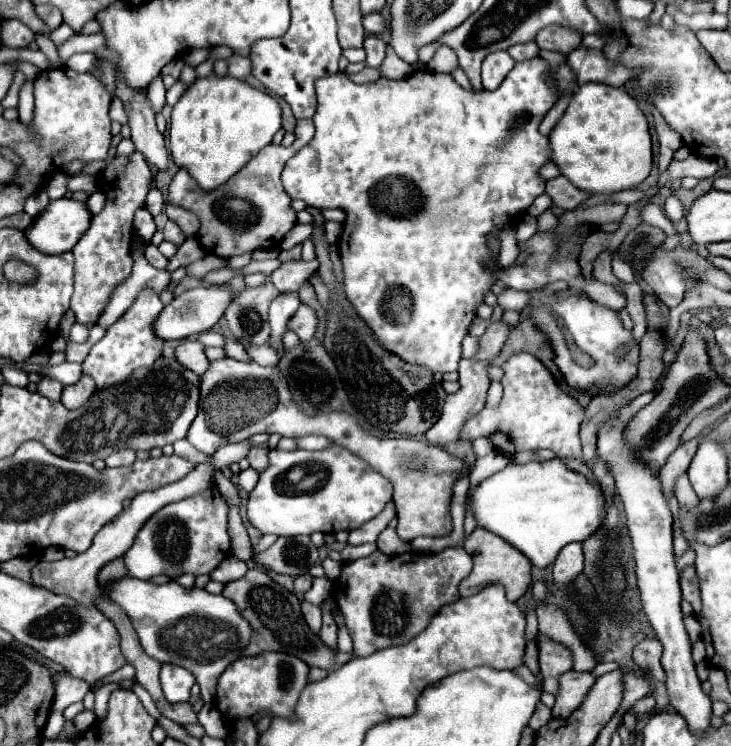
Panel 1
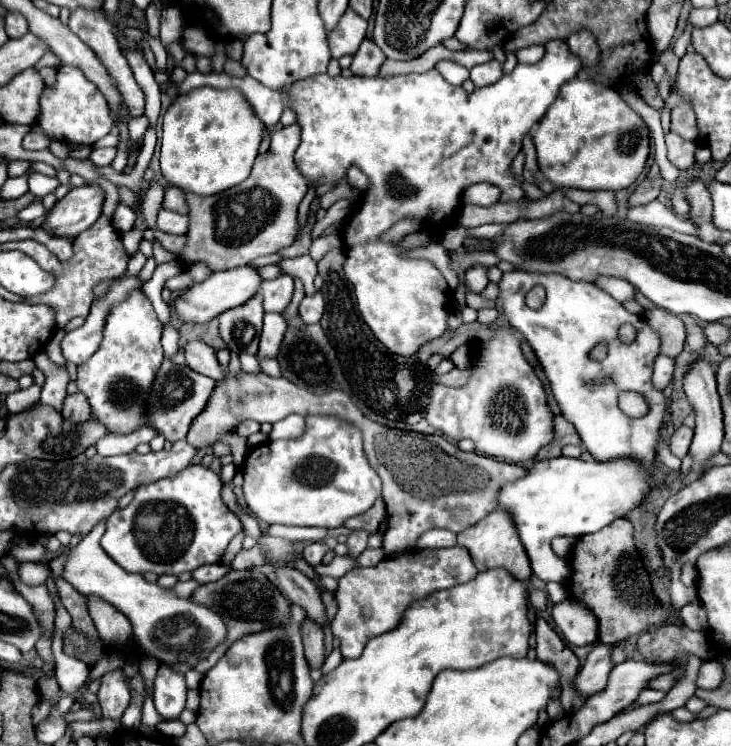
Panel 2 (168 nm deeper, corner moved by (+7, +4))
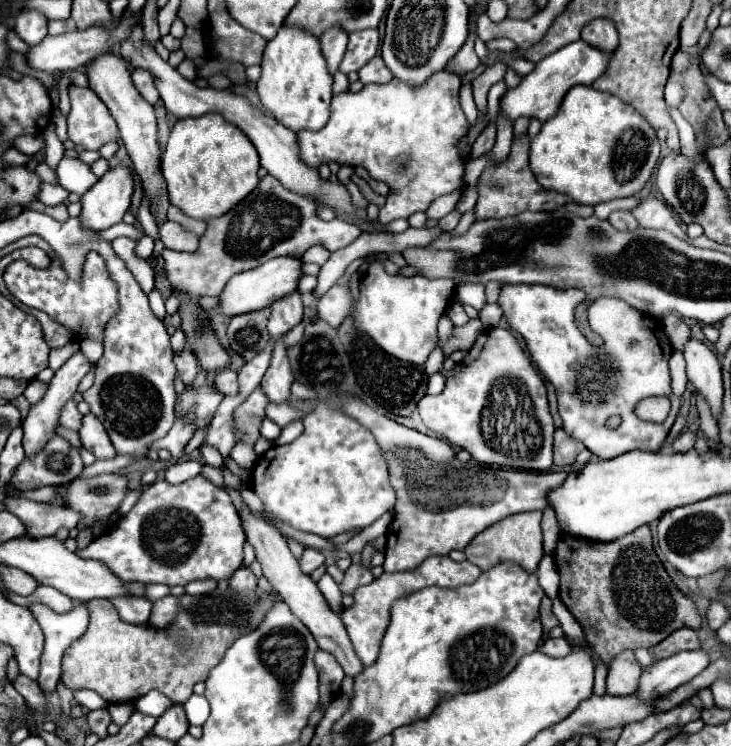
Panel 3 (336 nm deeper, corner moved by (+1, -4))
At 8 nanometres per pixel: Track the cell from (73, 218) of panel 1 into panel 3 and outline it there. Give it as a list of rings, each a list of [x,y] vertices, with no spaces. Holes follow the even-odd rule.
[[[115,166],[107,170],[97,184],[81,198],[81,226],[91,230],[107,230],[123,220],[123,214],[131,206],[133,174],[127,166]]]

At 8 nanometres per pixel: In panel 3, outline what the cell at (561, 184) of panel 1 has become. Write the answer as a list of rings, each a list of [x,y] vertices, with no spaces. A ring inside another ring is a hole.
[[[617,210],[617,212],[611,214],[609,220],[611,220],[611,224],[615,224],[617,230],[635,230],[635,228],[639,228],[637,220],[631,216],[629,210]]]

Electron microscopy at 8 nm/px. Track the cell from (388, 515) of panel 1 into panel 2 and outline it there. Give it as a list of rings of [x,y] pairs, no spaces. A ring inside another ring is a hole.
[[[353,530],[349,536],[347,536],[347,546],[349,546],[349,556],[359,556],[365,548],[367,548],[367,540],[369,540],[369,534],[365,530]]]

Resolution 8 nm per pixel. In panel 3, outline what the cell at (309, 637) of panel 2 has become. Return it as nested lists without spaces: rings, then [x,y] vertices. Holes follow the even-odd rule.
[[[317,650],[315,654],[315,664],[317,664],[317,670],[319,670],[319,692],[321,692],[321,702],[319,702],[319,708],[311,714],[311,720],[309,720],[309,726],[311,728],[317,728],[317,724],[323,720],[325,716],[325,706],[329,706],[329,702],[339,694],[341,690],[341,682],[343,682],[343,668],[337,664],[337,660],[323,652],[323,650]]]

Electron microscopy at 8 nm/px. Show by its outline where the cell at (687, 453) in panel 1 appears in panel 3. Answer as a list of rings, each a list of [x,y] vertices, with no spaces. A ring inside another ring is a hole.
[[[683,430],[683,432],[673,440],[671,448],[673,448],[675,452],[687,452],[687,450],[691,450],[691,448],[693,448],[695,440],[697,440],[695,432],[691,432],[691,430]]]

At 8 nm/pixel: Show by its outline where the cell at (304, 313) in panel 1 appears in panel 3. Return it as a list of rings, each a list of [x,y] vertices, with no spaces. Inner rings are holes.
[[[343,282],[343,284],[335,284],[325,296],[319,298],[317,312],[325,322],[337,328],[349,316],[351,306],[353,306],[353,296],[351,290],[347,288],[347,282]]]

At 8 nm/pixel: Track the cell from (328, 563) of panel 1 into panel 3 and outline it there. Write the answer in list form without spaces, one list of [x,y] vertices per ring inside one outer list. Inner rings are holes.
[[[323,574],[323,578],[317,582],[317,586],[319,586],[323,598],[327,600],[327,604],[331,606],[331,610],[333,610],[335,614],[341,614],[341,612],[343,612],[343,604],[341,604],[343,594],[341,594],[339,586],[335,584],[335,580],[333,580],[329,574]]]

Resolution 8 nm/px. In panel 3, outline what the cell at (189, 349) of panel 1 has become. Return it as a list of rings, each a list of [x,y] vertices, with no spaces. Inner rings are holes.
[[[231,368],[219,370],[217,376],[215,376],[215,388],[217,388],[223,396],[237,396],[237,394],[239,394],[237,372],[233,372]]]

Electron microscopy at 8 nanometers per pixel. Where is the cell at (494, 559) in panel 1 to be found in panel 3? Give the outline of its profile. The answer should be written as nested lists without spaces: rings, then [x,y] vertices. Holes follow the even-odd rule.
[[[535,510],[535,512],[521,512],[521,514],[513,514],[509,518],[503,518],[495,524],[491,524],[489,528],[485,528],[481,534],[477,534],[467,548],[463,550],[467,560],[475,566],[479,566],[481,570],[487,570],[491,566],[495,566],[497,562],[503,560],[513,560],[517,564],[521,564],[527,572],[535,572],[541,558],[543,558],[543,538],[541,538],[541,516],[543,512]]]

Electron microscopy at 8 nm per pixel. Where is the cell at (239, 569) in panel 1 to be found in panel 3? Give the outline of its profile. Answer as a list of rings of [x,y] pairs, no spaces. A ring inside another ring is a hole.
[[[195,580],[185,586],[185,592],[195,594],[195,596],[203,596],[203,594],[211,594],[215,588],[217,588],[215,580]]]

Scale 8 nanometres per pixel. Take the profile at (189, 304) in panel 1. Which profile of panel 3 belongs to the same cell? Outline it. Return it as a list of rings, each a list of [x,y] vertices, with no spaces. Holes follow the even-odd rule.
[[[297,256],[273,258],[255,270],[247,270],[247,272],[233,276],[221,294],[219,310],[227,316],[235,316],[235,314],[245,314],[251,310],[271,306],[275,300],[279,300],[283,296],[291,296],[293,292],[297,292],[301,276],[303,276],[303,260],[301,258],[297,258]]]

